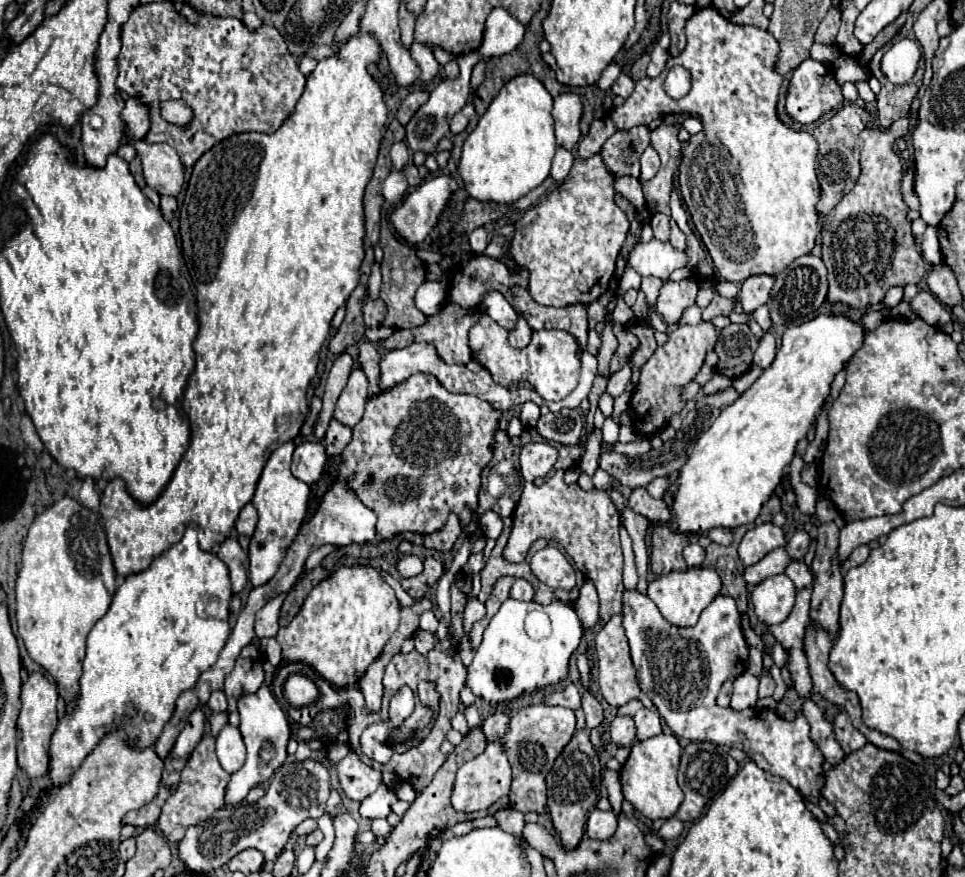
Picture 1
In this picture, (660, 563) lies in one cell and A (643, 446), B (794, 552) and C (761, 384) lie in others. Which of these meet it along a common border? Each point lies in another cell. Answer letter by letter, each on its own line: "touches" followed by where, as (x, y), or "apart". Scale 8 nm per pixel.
A: apart
B: apart
C: touches (682, 532)

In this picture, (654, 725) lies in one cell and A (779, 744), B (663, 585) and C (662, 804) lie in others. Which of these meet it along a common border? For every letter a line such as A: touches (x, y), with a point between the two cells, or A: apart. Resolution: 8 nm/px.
A: touches (658, 713)
B: apart
C: touches (649, 737)

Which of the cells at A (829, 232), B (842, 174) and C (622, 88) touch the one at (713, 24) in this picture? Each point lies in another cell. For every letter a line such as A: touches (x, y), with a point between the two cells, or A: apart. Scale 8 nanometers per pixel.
A: touches (820, 232)
B: touches (816, 175)
C: touches (632, 91)

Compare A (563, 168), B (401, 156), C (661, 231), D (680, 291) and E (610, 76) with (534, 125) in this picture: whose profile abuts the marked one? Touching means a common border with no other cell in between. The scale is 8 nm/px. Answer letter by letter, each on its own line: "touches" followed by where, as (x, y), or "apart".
A: touches (552, 160)
B: apart
C: apart
D: apart
E: apart

